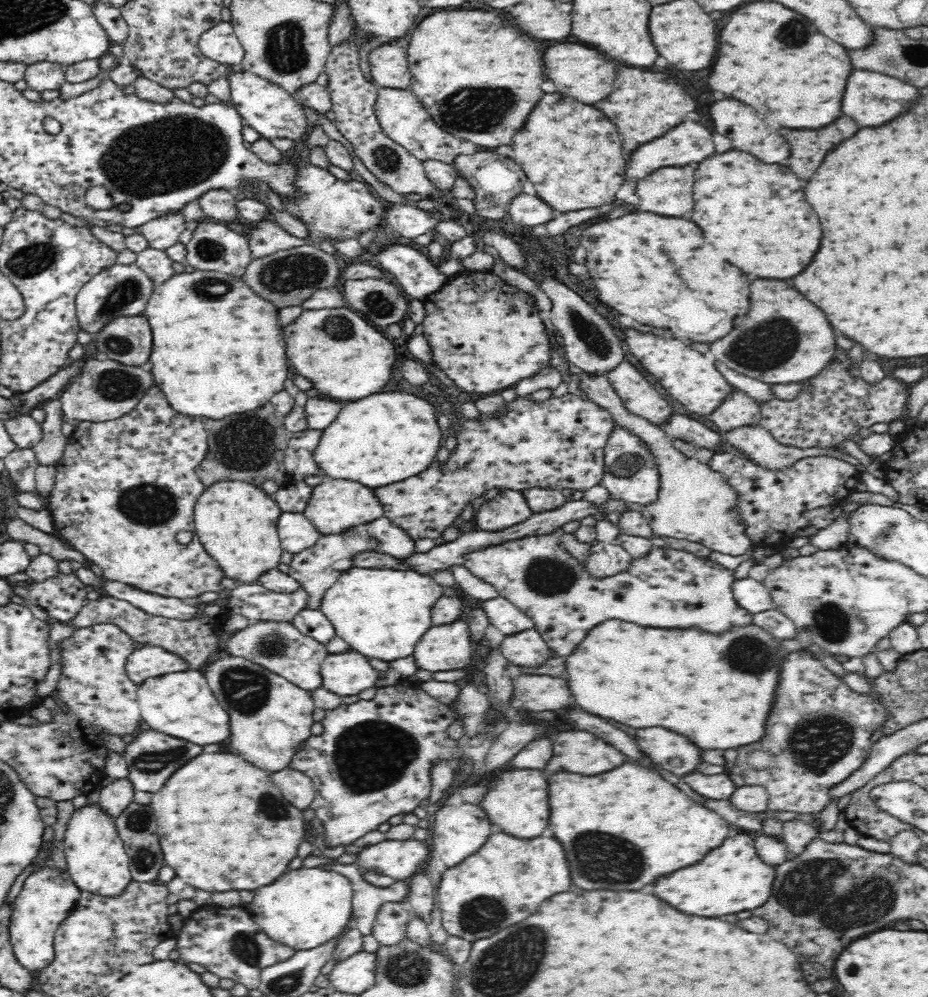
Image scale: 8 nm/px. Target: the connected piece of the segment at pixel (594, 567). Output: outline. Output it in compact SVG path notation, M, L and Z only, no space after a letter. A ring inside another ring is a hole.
M595 541L591 548L592 554L583 569L594 580L626 572L632 566L632 557L620 545Z

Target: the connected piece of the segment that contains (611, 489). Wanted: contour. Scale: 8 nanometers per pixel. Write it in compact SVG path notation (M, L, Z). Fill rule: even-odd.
M644 464L634 476L612 476L605 472L601 485L607 488L611 498L631 502L637 507L654 502L658 494L659 470L657 464Z

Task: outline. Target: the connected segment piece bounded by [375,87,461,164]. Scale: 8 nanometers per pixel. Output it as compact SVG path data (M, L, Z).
M381 87L375 104L375 113L386 135L409 150L421 161L426 159L450 163L460 153L460 139L444 132L420 104L420 101L406 89Z

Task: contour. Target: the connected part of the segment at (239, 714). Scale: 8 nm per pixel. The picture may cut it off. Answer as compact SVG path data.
M224 654L202 665L214 696L232 718L232 750L246 762L262 770L282 770L289 766L296 744L310 735L315 709L309 690L271 672L266 667L238 655Z

